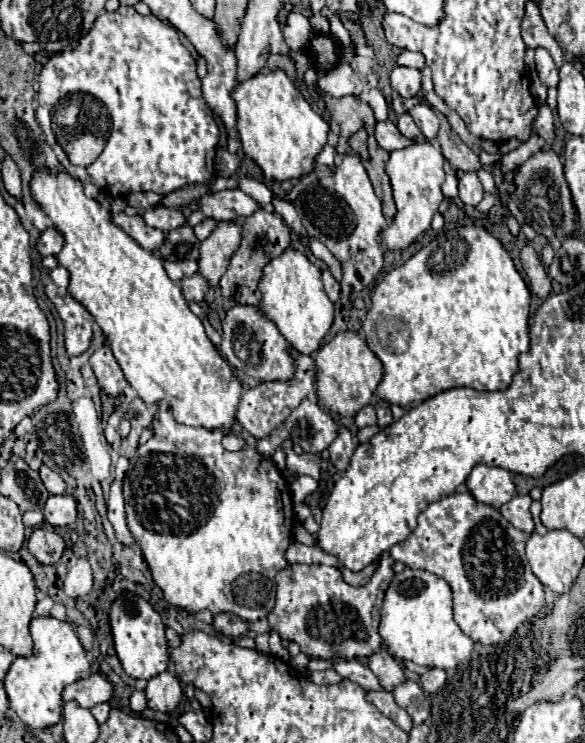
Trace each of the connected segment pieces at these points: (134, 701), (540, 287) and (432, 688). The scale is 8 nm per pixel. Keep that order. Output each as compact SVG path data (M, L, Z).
M135 691L130 698L130 708L133 712L141 713L147 708L147 700L143 691Z
M527 244L523 250L521 250L521 264L523 264L523 270L529 278L529 284L531 284L531 290L541 298L545 300L549 294L551 294L551 280L545 272L545 266L543 262L539 260L537 252L531 248L531 244Z
M431 668L421 676L421 686L429 694L435 694L443 684L445 684L445 672L441 668Z

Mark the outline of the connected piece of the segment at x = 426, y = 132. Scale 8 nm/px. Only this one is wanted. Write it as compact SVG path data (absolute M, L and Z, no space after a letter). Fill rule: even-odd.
M417 104L417 106L413 106L413 108L409 110L409 114L413 116L415 124L421 128L423 136L425 136L427 140L435 140L435 136L437 136L437 132L439 132L439 118L435 116L433 108L427 106L427 104Z

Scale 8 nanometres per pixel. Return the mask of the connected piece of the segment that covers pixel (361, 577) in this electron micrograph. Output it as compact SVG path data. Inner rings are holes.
M373 562L373 564L369 564L367 568L363 568L361 572L351 572L349 568L341 568L341 572L343 572L343 580L347 582L347 584L351 584L351 586L363 586L365 582L369 582L369 578L373 576L373 572L377 570L377 566L379 566L379 562Z

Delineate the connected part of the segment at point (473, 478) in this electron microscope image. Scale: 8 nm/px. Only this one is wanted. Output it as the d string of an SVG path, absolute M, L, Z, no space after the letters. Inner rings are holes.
M475 466L467 478L467 486L475 500L493 508L499 508L517 494L511 472L499 466Z

